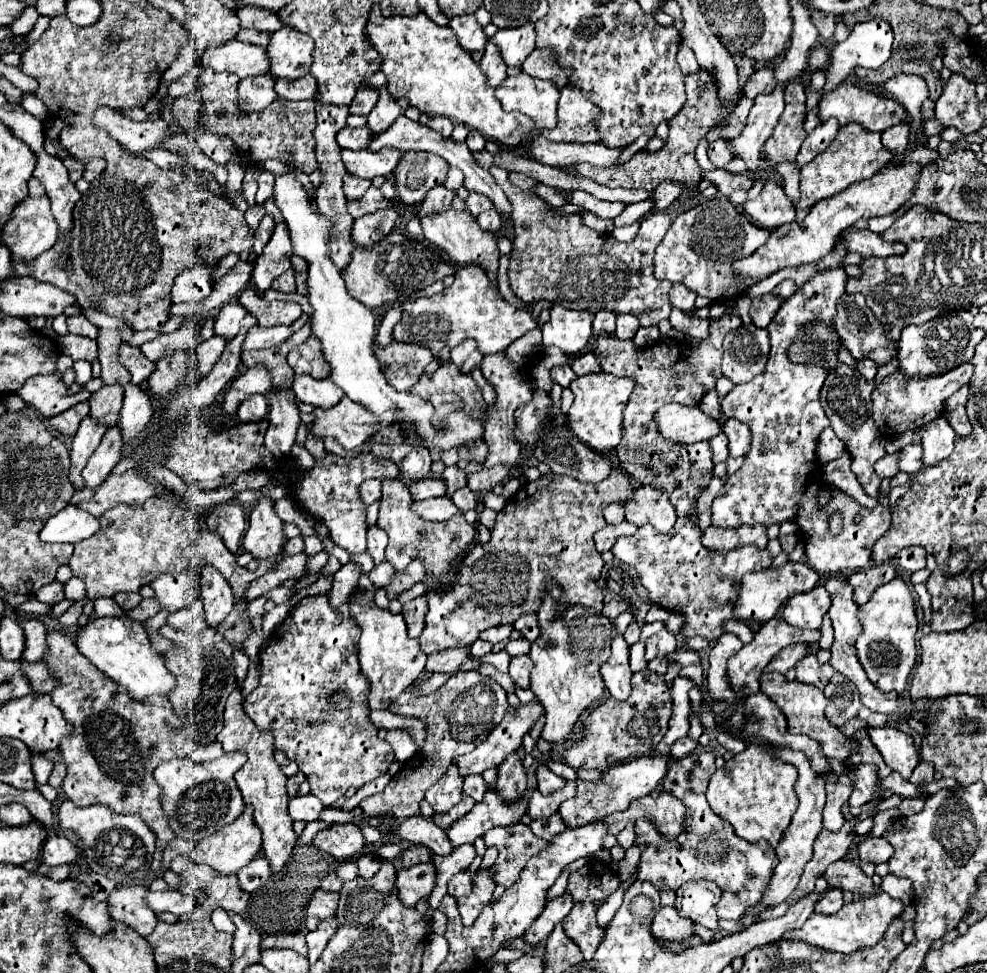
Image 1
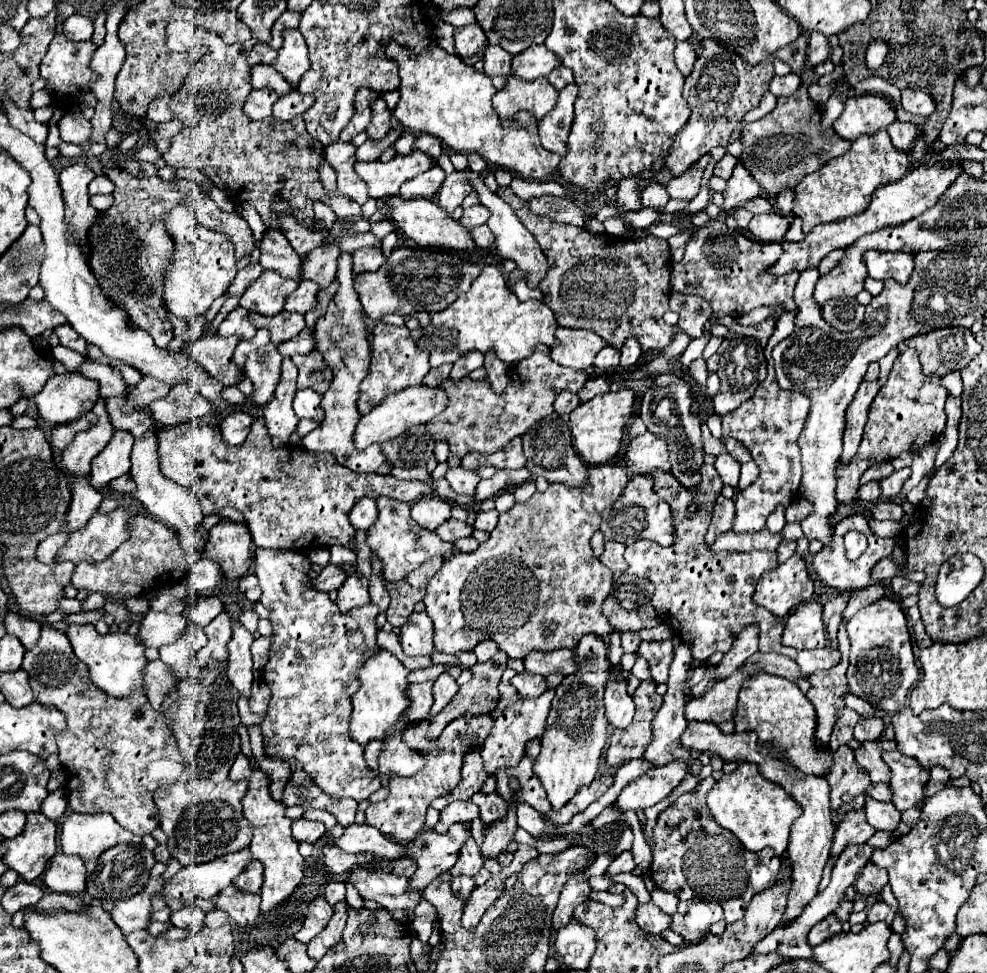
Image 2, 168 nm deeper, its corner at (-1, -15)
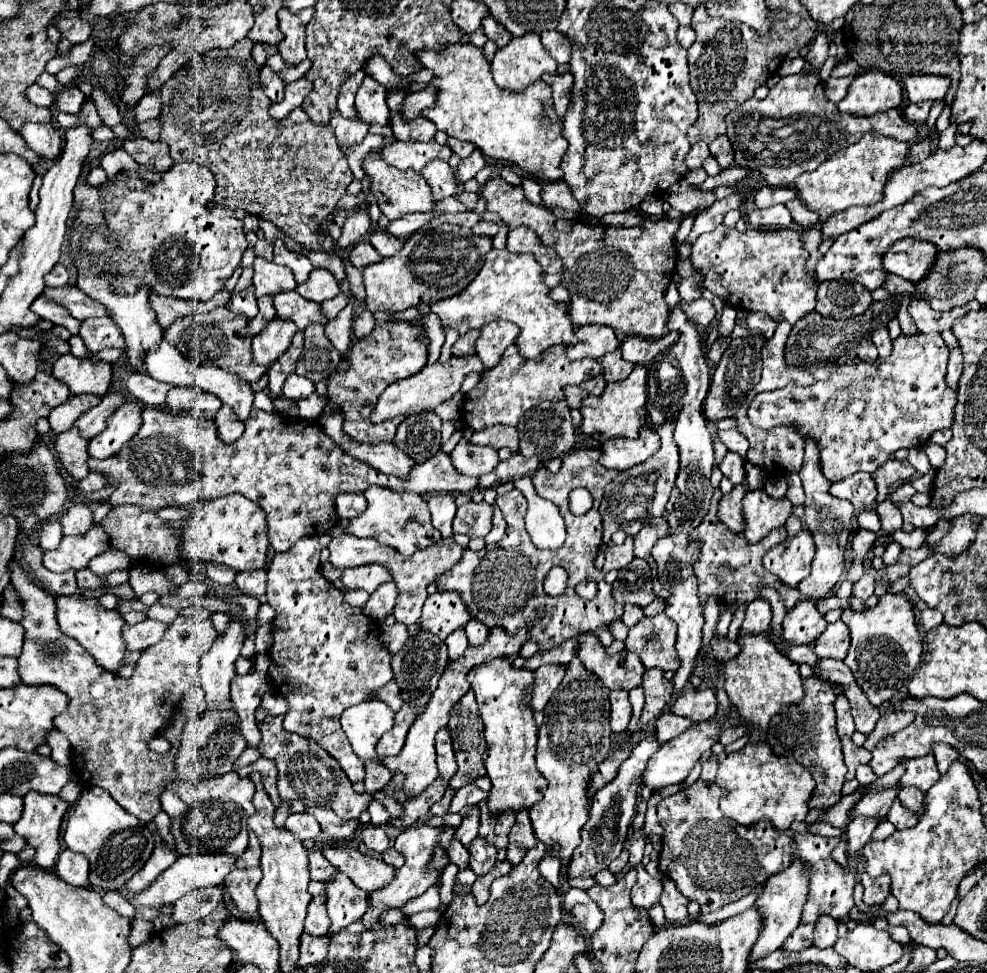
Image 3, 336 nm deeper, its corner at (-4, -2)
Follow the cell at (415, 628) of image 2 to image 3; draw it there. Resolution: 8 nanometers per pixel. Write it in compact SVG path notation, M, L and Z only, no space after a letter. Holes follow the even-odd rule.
M437 591L427 597L419 627L425 627L425 631L433 631L433 635L441 635L441 639L445 639L451 631L465 627L469 619L469 609L461 601L459 593Z

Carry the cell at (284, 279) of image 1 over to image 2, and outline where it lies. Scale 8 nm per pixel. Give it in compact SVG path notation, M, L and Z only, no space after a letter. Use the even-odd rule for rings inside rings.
M308 280L298 282L298 288L284 300L284 310L298 314L308 312L316 304L316 292L318 292L318 284L310 284Z

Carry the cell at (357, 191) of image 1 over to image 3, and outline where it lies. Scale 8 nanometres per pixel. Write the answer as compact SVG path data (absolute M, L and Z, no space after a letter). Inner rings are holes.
M337 109L333 111L331 119L329 119L329 125L333 127L335 131L335 137L341 145L341 149L345 147L351 147L355 143L361 143L367 135L367 129L369 125L363 123L363 121L353 121L353 119L345 119Z

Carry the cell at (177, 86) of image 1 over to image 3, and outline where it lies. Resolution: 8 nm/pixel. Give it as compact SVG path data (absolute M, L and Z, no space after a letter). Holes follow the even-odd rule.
M155 93L145 95L145 97L137 103L137 107L135 107L135 119L137 119L139 123L159 117L159 113L161 113L161 99L159 99Z

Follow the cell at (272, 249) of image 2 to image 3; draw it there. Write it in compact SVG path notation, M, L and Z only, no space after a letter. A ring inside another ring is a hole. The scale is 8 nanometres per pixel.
M277 241L273 245L273 249L275 249L275 259L273 261L279 263L279 265L289 267L295 273L295 279L297 279L299 285L309 279L309 273L313 271L313 265L311 265L311 261L305 255L295 253L295 251L287 251L281 241Z

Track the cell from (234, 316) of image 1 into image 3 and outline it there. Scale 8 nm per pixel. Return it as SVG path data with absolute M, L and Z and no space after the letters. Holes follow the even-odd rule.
M249 285L245 291L241 293L235 293L231 295L227 307L233 311L233 313L241 313L245 315L247 319L253 319L253 315L257 315L257 301L255 301L255 287Z

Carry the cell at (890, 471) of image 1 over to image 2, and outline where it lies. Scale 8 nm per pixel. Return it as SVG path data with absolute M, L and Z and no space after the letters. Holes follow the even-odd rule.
M868 482L866 486L862 486L858 490L858 496L856 496L862 504L866 502L876 502L880 498L880 482Z

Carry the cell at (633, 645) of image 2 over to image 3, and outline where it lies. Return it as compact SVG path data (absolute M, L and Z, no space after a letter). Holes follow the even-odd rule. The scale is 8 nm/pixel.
M625 605L625 613L621 615L621 619L623 619L623 623L627 625L627 627L633 627L633 623L637 623L639 619L643 619L645 615L643 615L643 609L639 609L637 605Z

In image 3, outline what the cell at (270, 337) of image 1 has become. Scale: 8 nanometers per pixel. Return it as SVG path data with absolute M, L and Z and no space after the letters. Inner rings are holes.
M339 293L337 297L333 297L333 299L329 299L327 303L323 303L321 307L323 307L323 311L325 311L325 315L329 317L329 319L333 319L333 317L337 317L337 313L349 303L349 295L345 295L345 293Z

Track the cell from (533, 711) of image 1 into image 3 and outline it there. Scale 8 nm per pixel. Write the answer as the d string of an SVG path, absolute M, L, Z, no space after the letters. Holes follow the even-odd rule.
M545 663L535 671L535 685L529 691L529 705L533 707L533 711L543 711L543 707L563 681L565 671L567 665L551 665L551 663Z

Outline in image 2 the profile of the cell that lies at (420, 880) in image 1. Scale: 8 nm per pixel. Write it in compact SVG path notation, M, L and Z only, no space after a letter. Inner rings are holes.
M358 868L350 872L348 882L356 884L362 898L374 900L386 910L414 910L422 898L422 892L414 892L408 878L392 872L366 872L366 868Z

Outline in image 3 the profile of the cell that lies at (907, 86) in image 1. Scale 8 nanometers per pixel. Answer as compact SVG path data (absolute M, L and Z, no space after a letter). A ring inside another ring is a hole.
M913 75L905 79L905 89L911 103L919 101L943 101L949 89L949 79L945 75Z

